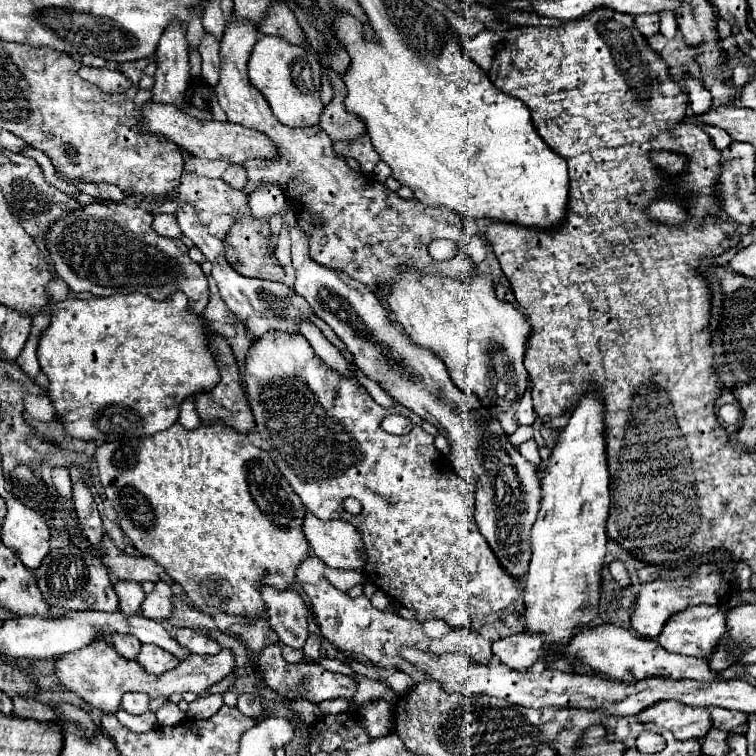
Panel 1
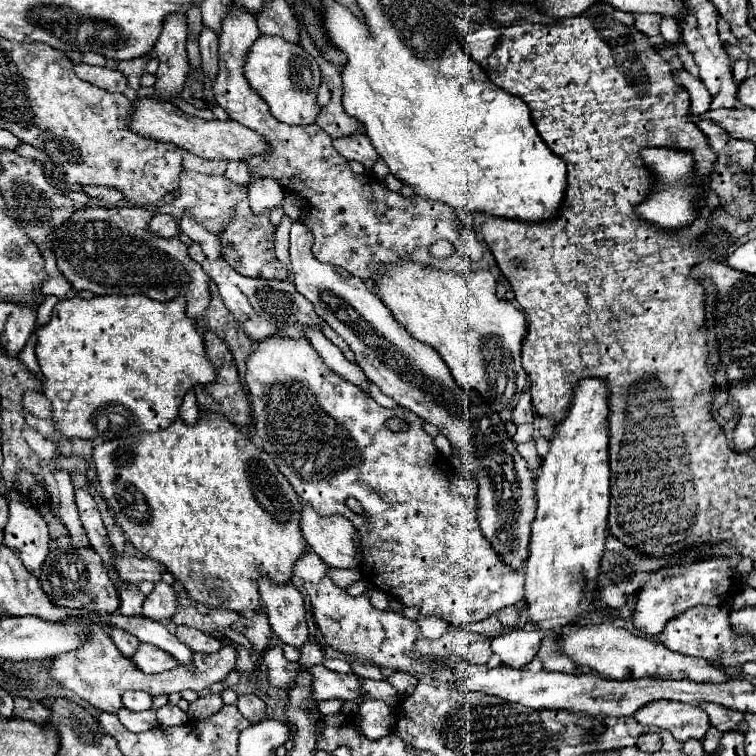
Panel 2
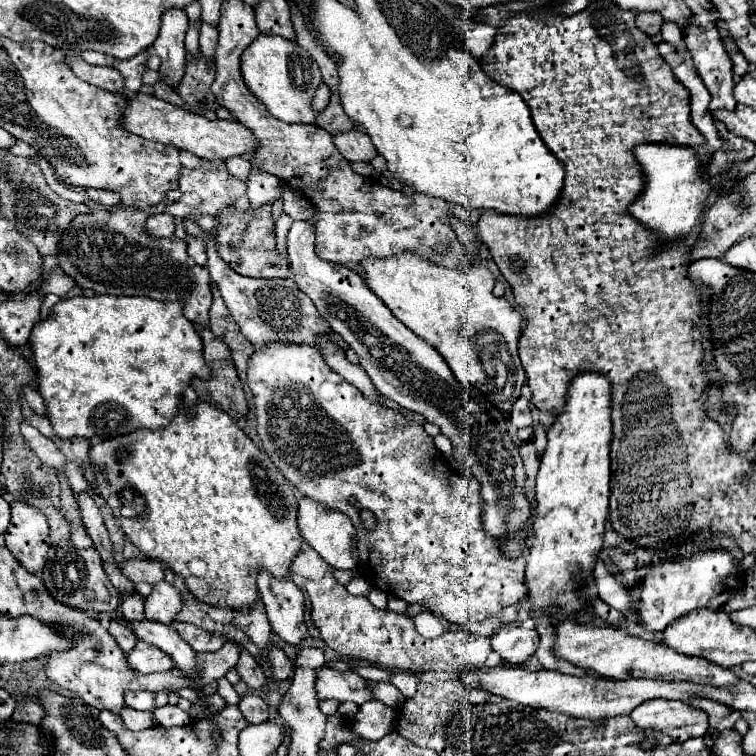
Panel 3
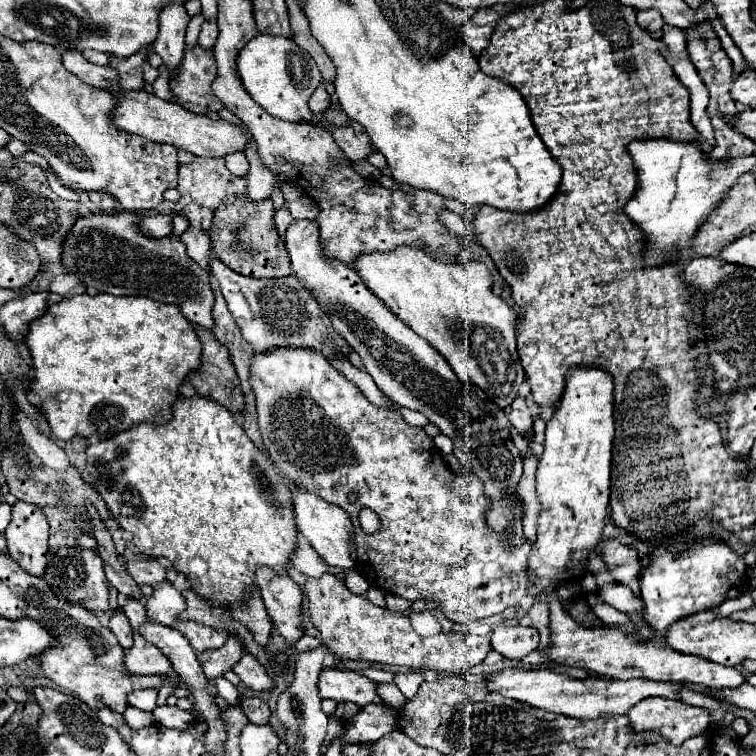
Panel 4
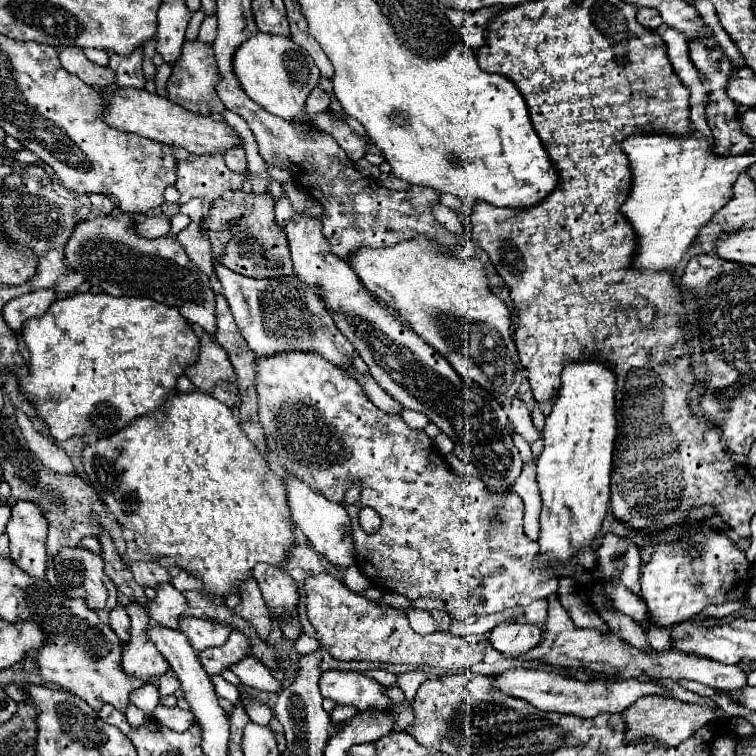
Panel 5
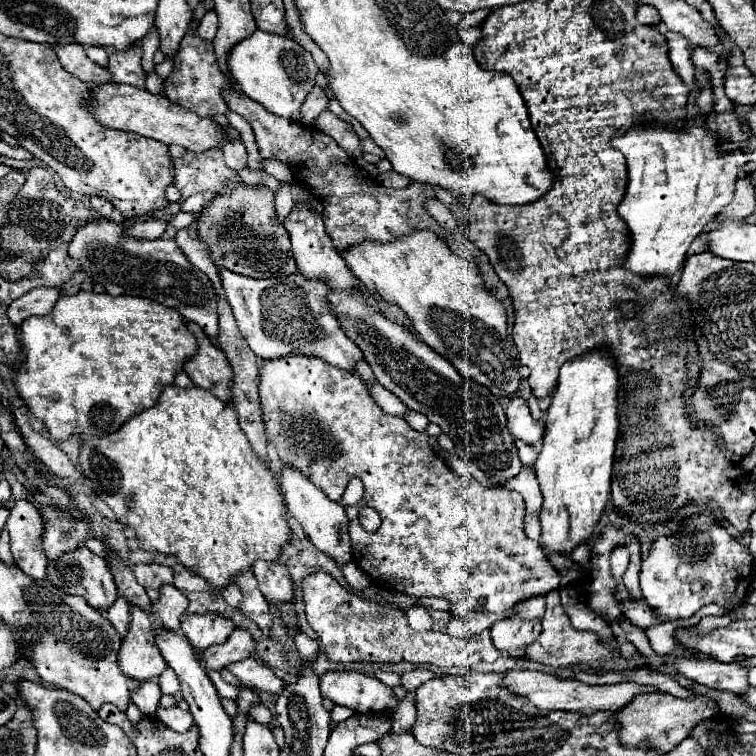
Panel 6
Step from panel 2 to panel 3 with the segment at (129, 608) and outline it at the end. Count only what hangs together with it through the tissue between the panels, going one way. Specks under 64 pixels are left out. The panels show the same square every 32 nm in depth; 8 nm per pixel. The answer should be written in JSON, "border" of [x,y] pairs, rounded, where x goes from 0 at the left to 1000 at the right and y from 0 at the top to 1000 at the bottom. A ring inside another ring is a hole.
{"border":[[[161,783],[159,812],[169,820],[188,820],[190,817],[190,788],[183,783]]]}

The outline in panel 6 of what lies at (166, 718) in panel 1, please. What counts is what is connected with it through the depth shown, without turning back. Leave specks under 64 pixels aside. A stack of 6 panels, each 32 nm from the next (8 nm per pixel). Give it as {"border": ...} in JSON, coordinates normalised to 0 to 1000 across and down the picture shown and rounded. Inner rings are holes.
{"border":[[[228,934],[228,937],[209,937],[206,939],[206,950],[220,958],[222,963],[230,963],[233,968],[246,968],[257,955],[254,955],[254,944],[235,937],[235,934]]]}

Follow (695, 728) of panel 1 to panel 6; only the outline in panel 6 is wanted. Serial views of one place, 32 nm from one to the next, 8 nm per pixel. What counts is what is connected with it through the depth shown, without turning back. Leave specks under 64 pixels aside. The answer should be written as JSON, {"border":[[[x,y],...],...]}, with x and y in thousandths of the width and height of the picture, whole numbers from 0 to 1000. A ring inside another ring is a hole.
{"border":[[[862,915],[854,921],[844,921],[839,931],[823,937],[817,942],[817,955],[823,958],[820,979],[828,987],[862,987],[865,992],[886,995],[892,987],[897,987],[905,976],[913,974],[913,968],[931,952],[942,950],[950,942],[950,934],[944,929],[937,929],[934,921],[923,921],[921,926],[902,926],[881,915]]]}

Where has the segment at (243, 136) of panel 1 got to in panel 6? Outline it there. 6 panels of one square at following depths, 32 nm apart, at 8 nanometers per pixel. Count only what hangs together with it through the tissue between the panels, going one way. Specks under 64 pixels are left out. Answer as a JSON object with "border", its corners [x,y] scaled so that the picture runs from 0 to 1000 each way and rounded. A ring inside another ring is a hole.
{"border":[[[135,111],[122,119],[119,146],[124,146],[127,156],[143,169],[177,175],[193,183],[204,183],[214,190],[235,190],[254,201],[272,201],[280,196],[291,196],[304,188],[299,169],[283,161],[280,156],[265,156],[262,151],[238,143],[225,135],[217,124],[198,124],[196,119],[185,119],[169,111]]]}

